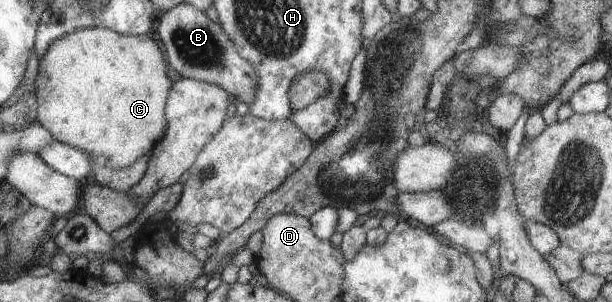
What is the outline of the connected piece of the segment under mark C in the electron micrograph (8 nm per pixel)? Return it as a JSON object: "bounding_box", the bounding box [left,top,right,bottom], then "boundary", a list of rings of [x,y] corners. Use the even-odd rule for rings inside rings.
{"bounding_box":[35,28,171,169],"boundary":[[[79,28],[53,40],[47,53],[41,56],[35,91],[37,119],[47,127],[53,138],[62,144],[88,151],[97,162],[97,168],[129,169],[133,162],[150,155],[167,133],[165,100],[171,93],[167,78],[167,56],[159,50],[147,34],[118,34],[107,28]]]}

